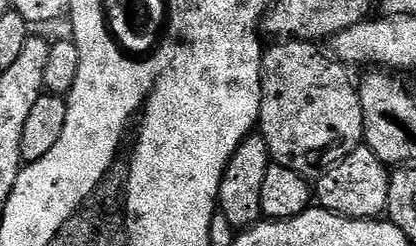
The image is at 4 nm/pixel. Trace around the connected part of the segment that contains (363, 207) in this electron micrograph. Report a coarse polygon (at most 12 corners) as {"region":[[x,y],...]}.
{"region":[[365,144],[317,179],[341,218],[387,213],[391,171]]}

